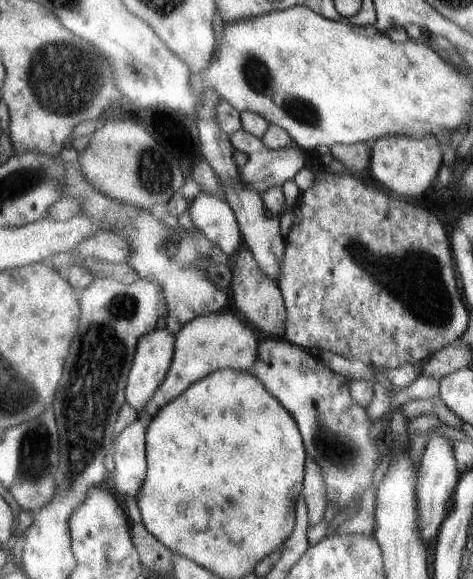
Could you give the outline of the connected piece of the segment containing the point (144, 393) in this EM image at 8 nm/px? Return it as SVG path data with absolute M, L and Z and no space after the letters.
M165 328L156 329L140 339L139 349L135 358L135 366L131 372L131 378L127 386L127 397L139 416L145 410L145 406L156 396L160 387L167 381L168 373L175 361L177 335Z

